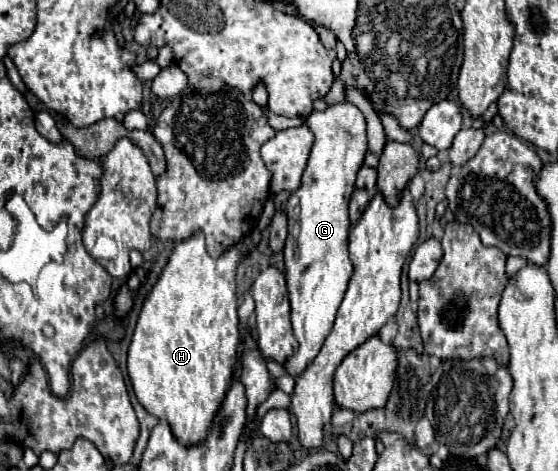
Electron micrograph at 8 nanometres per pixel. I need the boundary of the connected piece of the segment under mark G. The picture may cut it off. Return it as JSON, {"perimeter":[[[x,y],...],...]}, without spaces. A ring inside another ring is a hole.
{"perimeter":[[[337,103],[325,111],[313,111],[305,117],[305,125],[315,135],[315,143],[303,173],[301,187],[291,193],[285,203],[289,217],[289,233],[285,241],[285,279],[291,299],[291,321],[299,341],[299,351],[285,363],[291,375],[299,375],[321,349],[325,335],[333,327],[333,319],[353,269],[347,269],[347,237],[349,237],[349,215],[347,203],[355,189],[355,175],[363,165],[367,151],[365,117],[351,103]],[[299,203],[299,225],[295,225],[293,207]]]}

